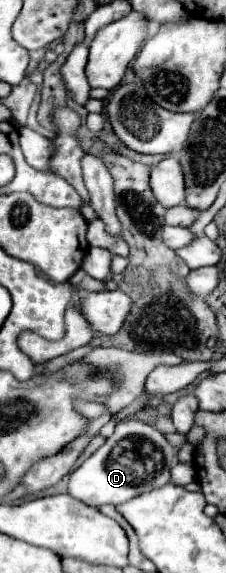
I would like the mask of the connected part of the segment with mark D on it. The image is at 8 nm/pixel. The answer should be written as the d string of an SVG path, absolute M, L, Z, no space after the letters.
M124 419L116 425L114 435L108 437L98 451L70 473L68 495L90 507L100 507L106 503L120 505L140 493L170 483L174 453L176 449L170 447L166 437L156 427L138 419Z

